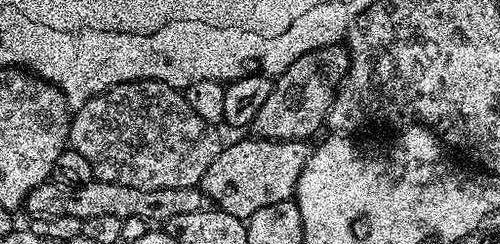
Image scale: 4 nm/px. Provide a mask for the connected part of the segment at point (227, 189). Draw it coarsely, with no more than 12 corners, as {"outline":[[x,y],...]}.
{"outline":[[307,141],[227,143],[199,185],[245,220],[287,202]]}

